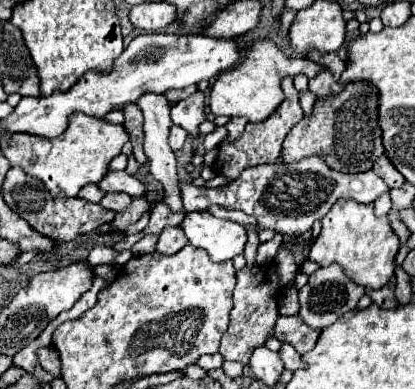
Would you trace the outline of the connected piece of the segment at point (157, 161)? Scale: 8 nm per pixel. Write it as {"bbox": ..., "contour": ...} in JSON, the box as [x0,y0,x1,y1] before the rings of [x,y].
{"bbox":[136,94,184,212],"contour":[[[144,94],[136,104],[144,112],[144,152],[148,156],[150,174],[158,182],[162,182],[164,194],[166,194],[164,202],[170,206],[170,210],[178,212],[184,206],[182,206],[182,200],[178,196],[180,192],[178,192],[178,176],[176,176],[176,158],[174,158],[174,152],[168,146],[168,132],[170,132],[170,126],[172,126],[170,104],[168,104],[168,100],[164,96],[158,96],[158,94]]]}

